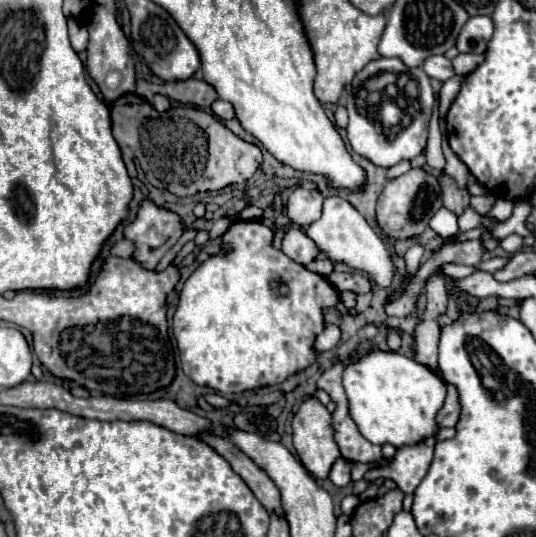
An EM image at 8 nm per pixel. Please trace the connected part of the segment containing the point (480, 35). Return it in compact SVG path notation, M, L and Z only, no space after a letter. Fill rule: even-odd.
M472 16L460 30L456 38L458 52L470 52L470 54L482 54L486 50L488 40L492 38L494 24L490 16Z

